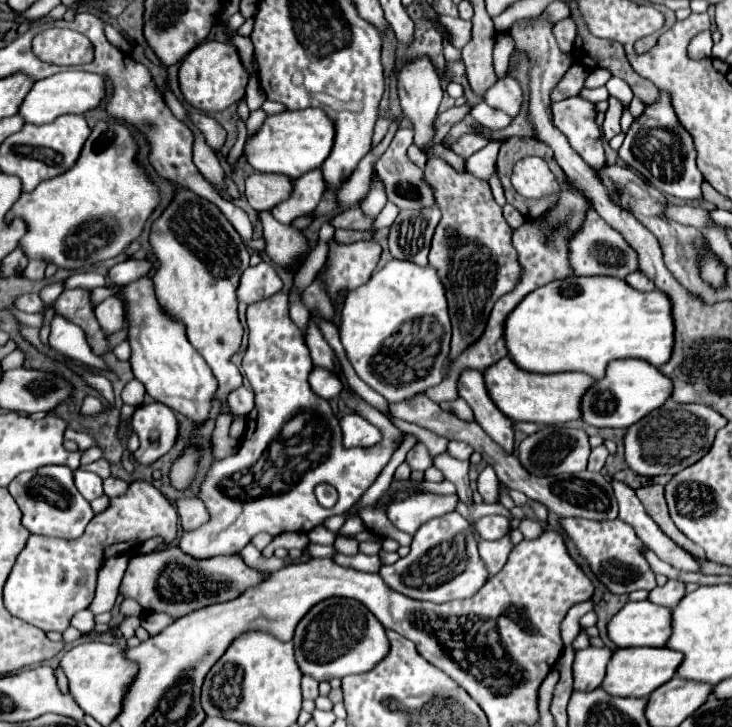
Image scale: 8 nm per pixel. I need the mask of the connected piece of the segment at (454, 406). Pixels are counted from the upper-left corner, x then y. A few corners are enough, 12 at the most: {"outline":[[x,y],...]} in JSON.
{"outline":[[462,398],[440,402],[444,410],[462,420],[474,420],[470,406]]}

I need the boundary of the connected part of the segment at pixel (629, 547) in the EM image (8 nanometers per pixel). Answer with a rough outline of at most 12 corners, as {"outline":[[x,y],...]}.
{"outline":[[560,518],[612,594],[656,588],[646,546],[618,518]]}

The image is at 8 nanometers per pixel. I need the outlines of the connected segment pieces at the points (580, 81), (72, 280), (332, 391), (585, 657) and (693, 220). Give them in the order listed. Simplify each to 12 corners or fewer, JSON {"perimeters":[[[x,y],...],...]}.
{"perimeters":[[[580,64],[560,78],[550,100],[576,96],[584,86],[588,70]],[[74,274],[64,282],[64,290],[94,290],[104,286],[102,274]],[[314,368],[310,388],[316,396],[332,400],[344,386],[334,372]],[[586,648],[574,658],[574,690],[602,684],[608,648]],[[666,204],[664,216],[706,230],[710,212],[694,204]]]}

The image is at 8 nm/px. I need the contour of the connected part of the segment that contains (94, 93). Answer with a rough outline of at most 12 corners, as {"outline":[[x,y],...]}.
{"outline":[[60,72],[34,82],[18,116],[50,124],[98,106],[98,74]]}

